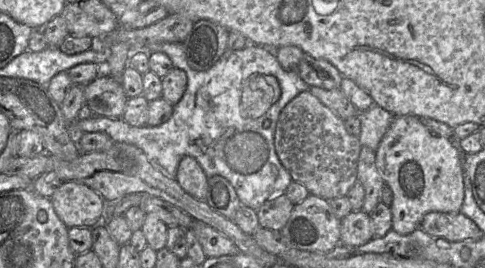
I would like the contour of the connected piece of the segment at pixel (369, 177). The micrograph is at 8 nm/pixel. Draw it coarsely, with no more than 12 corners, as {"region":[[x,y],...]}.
{"region":[[362,146],[357,181],[365,190],[363,209],[372,213],[385,182],[376,153]]}

